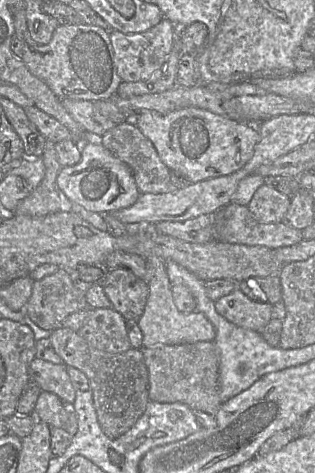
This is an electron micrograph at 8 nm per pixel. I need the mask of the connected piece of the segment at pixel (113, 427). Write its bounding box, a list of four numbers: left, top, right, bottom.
[49,327,150,439]

